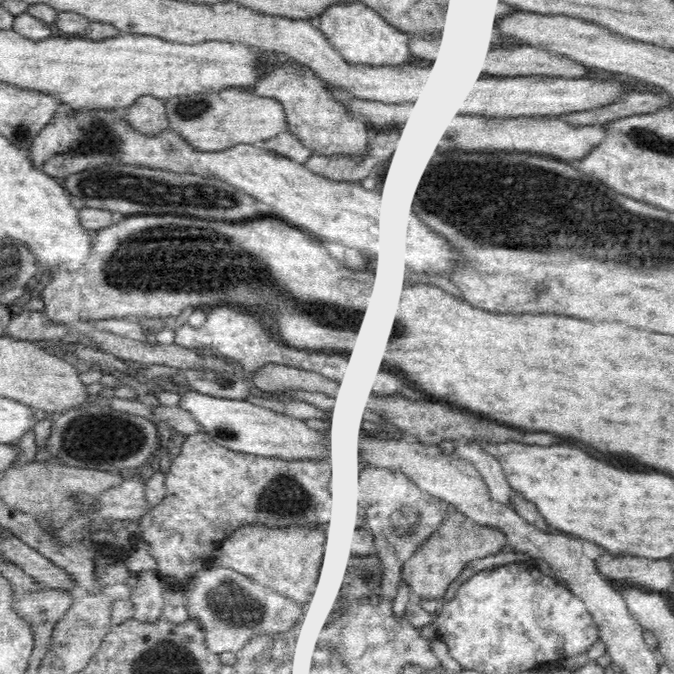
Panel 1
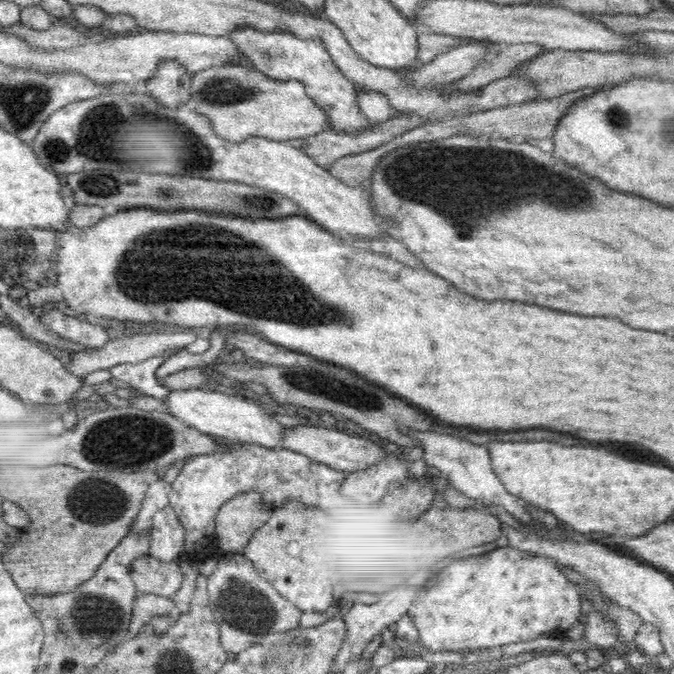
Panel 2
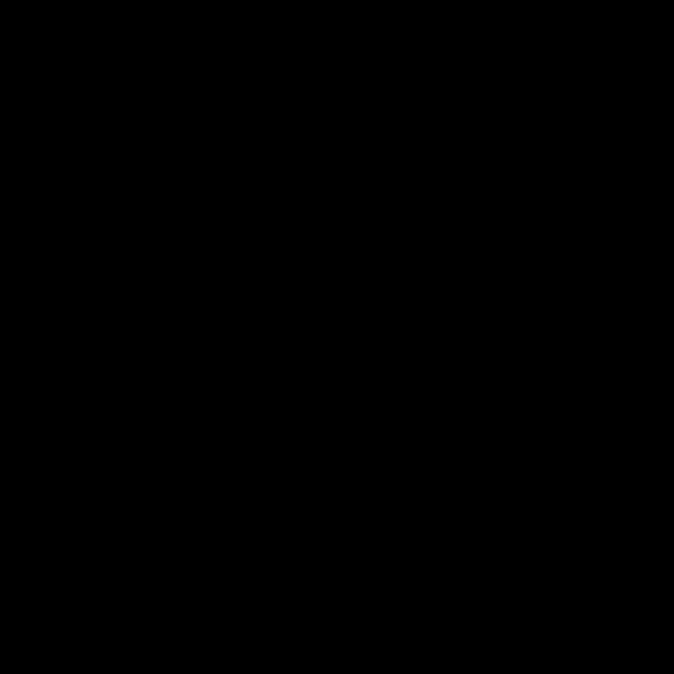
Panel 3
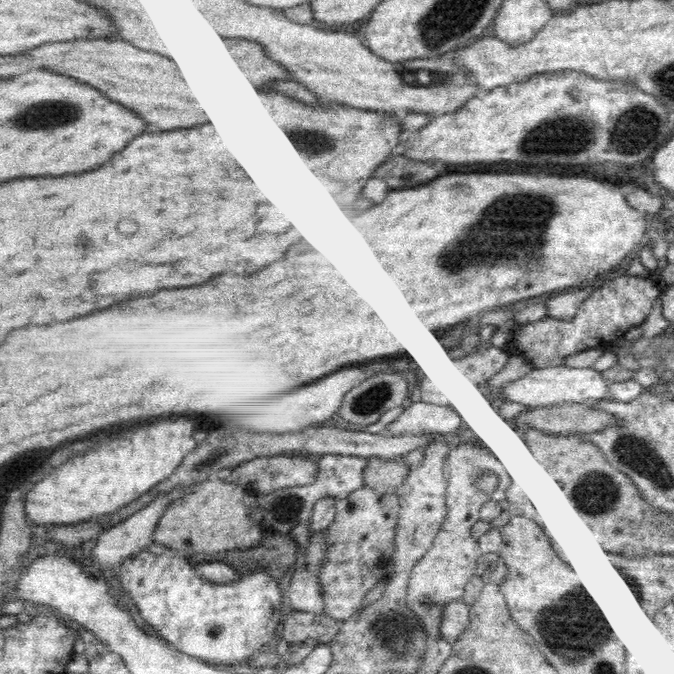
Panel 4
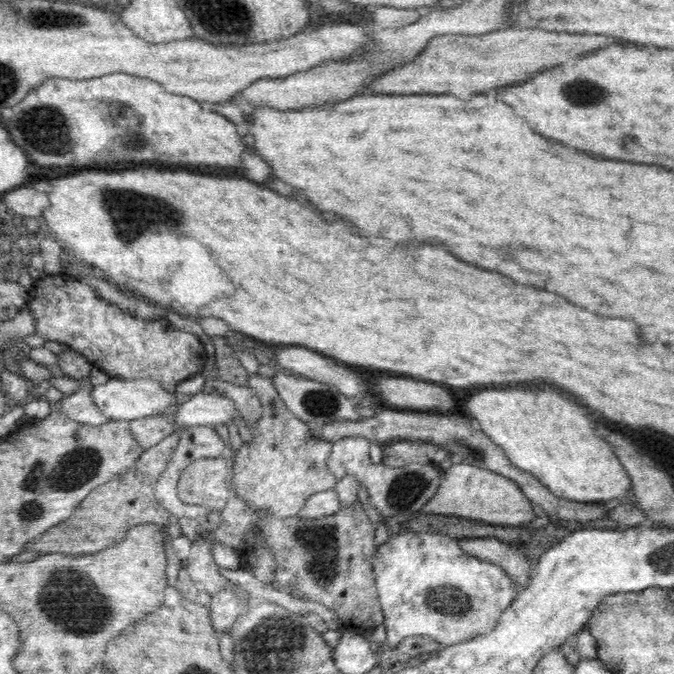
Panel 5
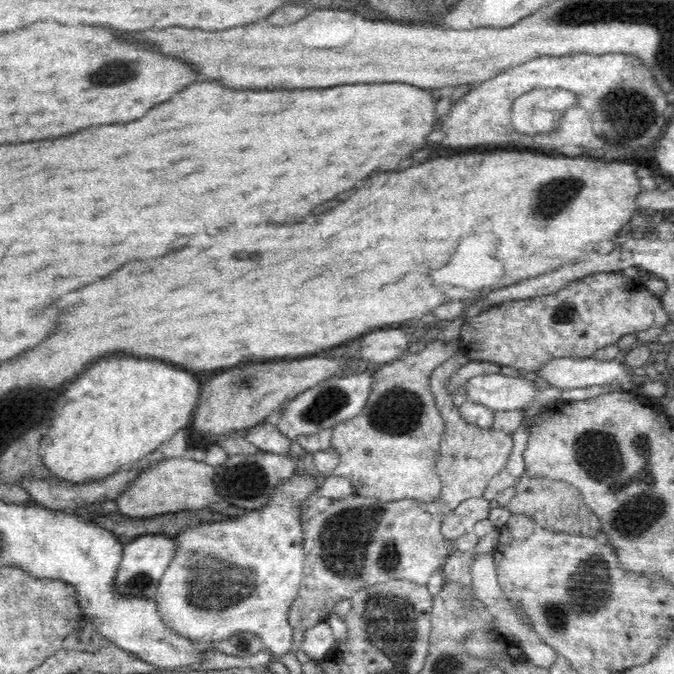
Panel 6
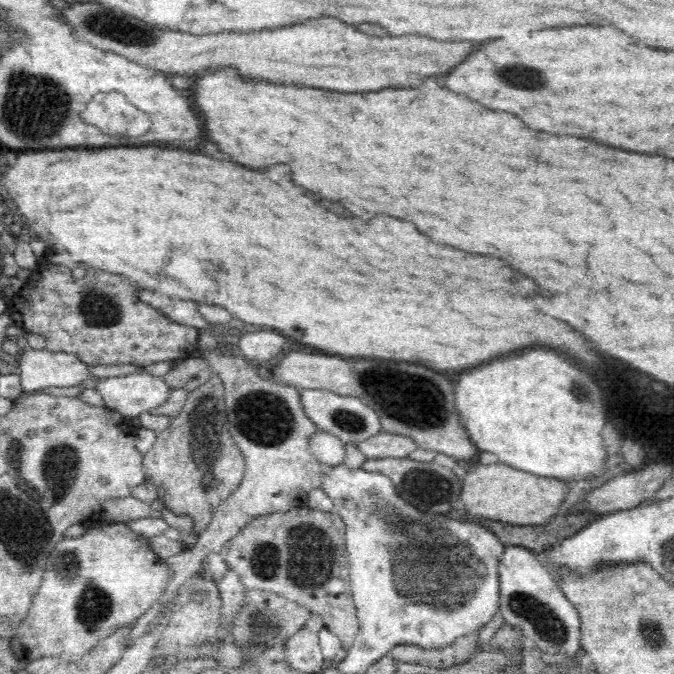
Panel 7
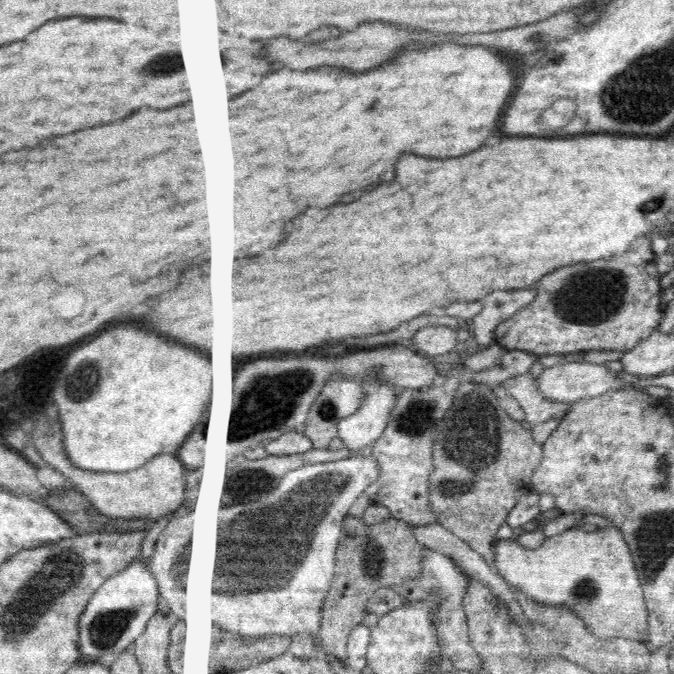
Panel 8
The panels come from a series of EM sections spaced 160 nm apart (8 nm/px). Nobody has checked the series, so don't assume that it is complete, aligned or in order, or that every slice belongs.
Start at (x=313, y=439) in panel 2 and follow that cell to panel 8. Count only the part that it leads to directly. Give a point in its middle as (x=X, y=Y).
(x=571, y=382)

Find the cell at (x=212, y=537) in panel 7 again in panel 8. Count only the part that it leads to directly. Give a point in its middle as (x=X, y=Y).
(x=403, y=452)

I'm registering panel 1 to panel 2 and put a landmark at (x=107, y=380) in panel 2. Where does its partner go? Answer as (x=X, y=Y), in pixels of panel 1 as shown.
(x=84, y=372)

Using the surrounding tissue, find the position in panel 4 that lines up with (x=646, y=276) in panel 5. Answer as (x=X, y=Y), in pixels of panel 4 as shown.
(x=18, y=281)

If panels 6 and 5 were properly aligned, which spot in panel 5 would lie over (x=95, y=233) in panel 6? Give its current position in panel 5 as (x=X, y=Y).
(x=568, y=250)

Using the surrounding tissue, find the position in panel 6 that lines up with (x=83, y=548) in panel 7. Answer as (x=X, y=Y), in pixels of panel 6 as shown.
(x=572, y=542)

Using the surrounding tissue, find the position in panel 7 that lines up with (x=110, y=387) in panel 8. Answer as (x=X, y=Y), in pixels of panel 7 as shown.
(x=550, y=387)

